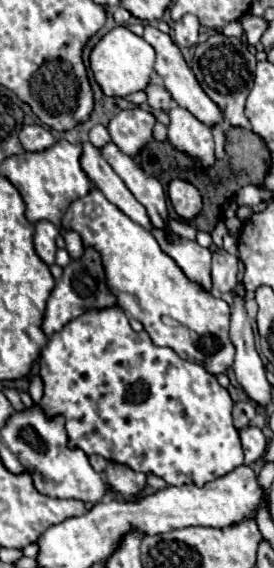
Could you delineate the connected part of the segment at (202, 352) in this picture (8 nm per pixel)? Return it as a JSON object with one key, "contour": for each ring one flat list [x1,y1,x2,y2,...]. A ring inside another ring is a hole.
{"contour":[[92,189,86,197,80,197,78,201,70,203,70,209,66,211,66,215,62,219,62,227,78,231,84,245,90,245,100,251,102,263,106,269,108,289,118,297,118,305,130,317,138,319,144,325,144,329,150,335,150,339,154,341,154,345,174,349,182,359,194,361,194,363,206,367,206,371,212,375,226,373,232,367,234,345,232,345,230,333,228,333,230,311,232,311,230,305,224,299,214,297,212,293,206,293,206,289,202,289,202,285,194,285,194,281,190,281,182,273,182,269,178,269,178,263,162,251,156,237,148,229,142,229,138,223,130,221,130,217,126,217,116,205,112,205,98,189],[88,205,92,205,92,209,94,209,92,215,86,213]]}

